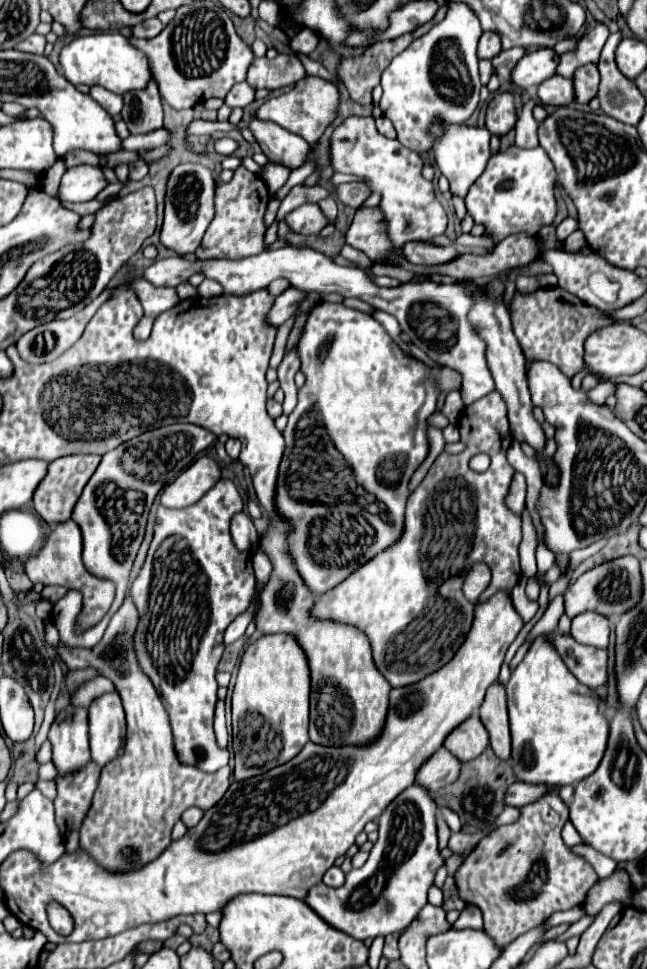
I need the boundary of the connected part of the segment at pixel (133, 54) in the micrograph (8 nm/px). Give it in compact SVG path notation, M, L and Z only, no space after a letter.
M108 32L108 34L90 34L78 36L70 44L66 44L60 52L60 66L72 84L86 84L86 86L104 86L110 92L126 94L132 90L144 90L152 80L148 60L144 52L134 48L124 34Z

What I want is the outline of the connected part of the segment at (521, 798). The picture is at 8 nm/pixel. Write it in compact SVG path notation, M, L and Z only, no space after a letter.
M514 782L508 786L506 794L504 794L504 804L514 806L514 808L522 808L524 804L532 804L532 800L538 800L540 796L544 796L544 792L548 792L546 786L532 786L532 784L524 784L524 782Z

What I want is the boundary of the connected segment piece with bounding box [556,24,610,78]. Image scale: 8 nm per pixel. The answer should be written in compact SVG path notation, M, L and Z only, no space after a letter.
M598 24L592 30L578 36L576 48L572 52L564 52L560 56L560 64L556 68L556 74L564 76L564 78L572 78L576 68L580 68L584 64L598 64L600 52L602 52L602 46L604 46L608 34L610 34L608 28L604 24Z

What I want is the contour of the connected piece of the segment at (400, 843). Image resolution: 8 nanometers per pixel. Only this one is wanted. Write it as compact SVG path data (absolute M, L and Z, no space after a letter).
M418 784L406 788L396 800L392 800L386 810L378 818L378 840L374 848L370 850L370 856L366 864L358 870L350 870L346 874L346 882L340 888L330 888L326 884L316 884L308 890L304 902L332 928L346 932L348 936L356 940L366 940L366 938L376 938L376 936L388 936L388 934L398 934L404 930L416 916L418 912L428 903L428 888L434 884L434 876L440 866L444 866L444 858L440 856L438 850L438 840L436 840L436 804L432 796L420 788Z

